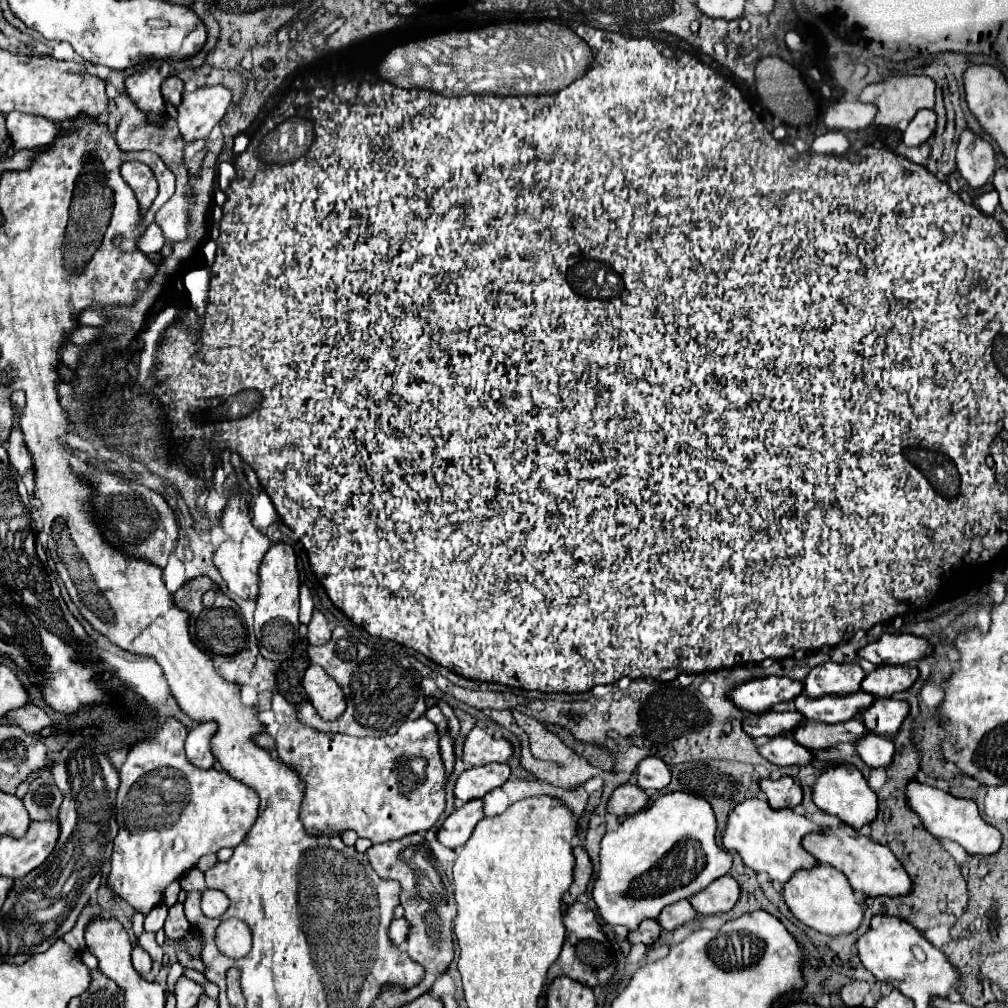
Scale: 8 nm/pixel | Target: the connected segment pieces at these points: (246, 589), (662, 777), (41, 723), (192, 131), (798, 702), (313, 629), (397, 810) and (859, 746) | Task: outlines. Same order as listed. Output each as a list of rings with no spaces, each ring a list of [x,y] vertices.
[[[234,491],[234,495],[230,497],[224,515],[222,515],[222,529],[226,533],[224,543],[218,547],[216,555],[214,555],[214,565],[220,571],[222,579],[226,581],[228,589],[238,595],[240,599],[256,599],[258,595],[258,569],[260,569],[260,561],[264,559],[264,553],[270,549],[270,539],[260,533],[250,519],[250,495],[246,491]]]
[[[646,757],[636,767],[636,779],[638,787],[642,787],[644,791],[656,791],[670,783],[672,773],[666,767],[666,763],[660,761],[658,757]]]
[[[28,703],[28,705],[22,705],[20,709],[12,709],[12,713],[6,713],[6,717],[14,723],[14,725],[18,725],[18,727],[22,727],[26,733],[36,733],[38,729],[42,729],[42,727],[50,727],[50,717],[42,711],[42,709],[38,709],[36,705],[32,705],[32,703]]]
[[[216,85],[216,87],[198,87],[194,91],[184,91],[182,93],[182,103],[178,105],[178,129],[180,135],[186,143],[190,141],[198,141],[198,139],[206,139],[212,131],[214,125],[218,125],[222,121],[222,117],[226,115],[228,107],[232,105],[232,93],[230,89],[226,89],[224,85]]]
[[[858,691],[854,695],[824,695],[818,699],[810,699],[806,697],[806,693],[800,693],[798,699],[794,699],[794,705],[808,721],[834,725],[858,717],[862,709],[872,705],[872,701],[874,697],[864,691]]]
[[[314,609],[312,621],[308,623],[308,641],[310,641],[310,645],[324,645],[324,643],[328,643],[330,635],[332,635],[332,629],[330,629],[326,617],[318,609]]]
[[[274,693],[272,709],[280,731],[276,737],[276,753],[282,761],[294,765],[306,781],[306,795],[302,801],[300,819],[310,833],[316,835],[338,835],[344,829],[354,829],[360,837],[372,843],[384,843],[390,839],[400,839],[410,833],[424,833],[436,819],[444,813],[444,763],[438,753],[438,731],[426,717],[406,721],[404,731],[388,737],[350,737],[340,733],[320,733],[310,729],[310,725],[300,723],[296,717],[296,707],[290,705],[280,693]]]
[[[868,733],[868,737],[862,737],[860,741],[854,743],[858,757],[868,765],[868,767],[886,767],[894,759],[894,745],[890,739]]]

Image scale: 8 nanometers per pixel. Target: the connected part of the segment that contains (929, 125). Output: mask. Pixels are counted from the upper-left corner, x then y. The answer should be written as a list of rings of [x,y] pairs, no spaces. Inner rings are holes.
[[[928,109],[918,111],[916,117],[906,127],[906,131],[902,135],[902,141],[908,147],[920,147],[922,143],[926,143],[932,137],[934,127],[936,127],[936,113],[928,111]]]

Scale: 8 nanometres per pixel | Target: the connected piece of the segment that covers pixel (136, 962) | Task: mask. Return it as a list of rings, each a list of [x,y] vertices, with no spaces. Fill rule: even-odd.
[[[134,945],[132,949],[132,965],[140,975],[146,975],[152,969],[152,959],[140,945]]]

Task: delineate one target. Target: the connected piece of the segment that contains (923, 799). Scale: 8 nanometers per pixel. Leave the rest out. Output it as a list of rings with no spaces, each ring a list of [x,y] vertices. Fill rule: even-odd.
[[[908,781],[906,789],[906,801],[908,807],[920,817],[924,829],[928,829],[934,837],[946,837],[950,841],[956,841],[962,845],[968,853],[978,853],[978,855],[992,855],[1000,849],[1002,845],[1002,835],[996,827],[984,823],[984,819],[978,813],[978,807],[972,799],[958,799],[938,787],[918,783],[918,781]]]

